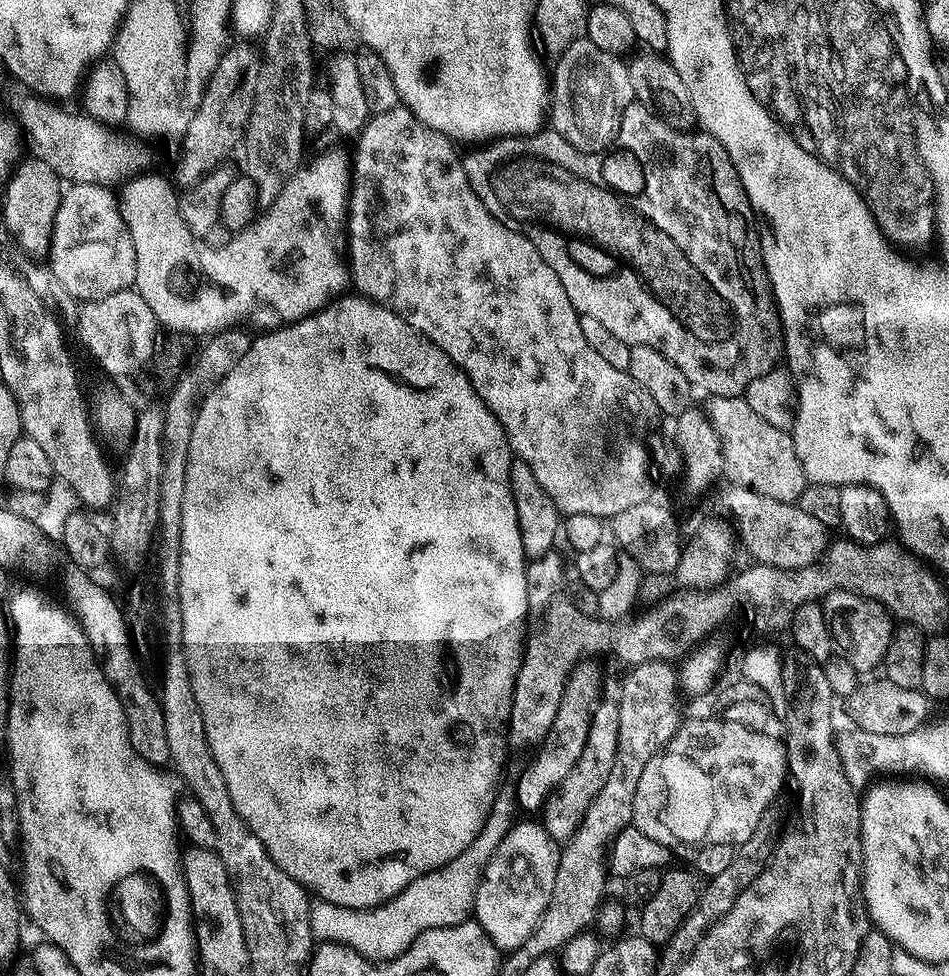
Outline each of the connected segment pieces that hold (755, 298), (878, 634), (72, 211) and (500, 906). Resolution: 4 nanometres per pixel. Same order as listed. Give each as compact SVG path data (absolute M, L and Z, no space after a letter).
M634 102L626 106L622 114L615 144L602 152L580 152L570 146L570 142L566 142L562 134L541 130L530 136L502 136L491 142L481 143L468 150L468 153L465 151L462 159L466 178L474 194L478 194L482 206L486 206L488 213L498 218L502 226L534 242L534 250L538 250L546 266L550 266L550 270L558 274L558 282L562 282L562 290L566 290L566 298L570 298L576 312L602 322L617 338L622 338L622 342L646 346L650 350L656 350L658 354L666 354L666 358L670 358L670 362L674 362L674 366L678 366L678 370L686 374L693 389L700 391L701 388L708 396L743 396L754 378L762 378L762 374L781 363L784 355L784 331L780 325L776 299L772 297L772 288L768 285L768 275L760 253L758 228L755 223L752 225L752 204L744 192L734 162L729 158L727 150L720 145L718 138L714 138L709 132L684 131L688 130L675 124L667 124L645 104Z
M831 592L824 597L822 607L832 632L833 645L839 655L850 662L850 666L854 666L858 673L867 674L871 668L879 669L884 663L884 655L894 631L894 620L890 613L878 602L868 600L856 592Z
M69 183L63 189L58 206L58 214L54 218L52 244L46 253L47 267L52 269L54 278L66 286L66 290L78 302L106 298L106 294L120 292L124 288L132 288L134 284L134 261L132 259L132 243L126 230L118 200L112 196L103 184L74 184Z
M516 822L490 858L478 886L474 918L501 953L513 952L522 946L522 942L526 942L526 938L530 938L530 934L534 934L554 894L560 849L561 845L546 834L543 823Z

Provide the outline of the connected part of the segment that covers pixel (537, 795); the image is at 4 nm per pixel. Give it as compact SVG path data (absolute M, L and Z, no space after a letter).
M577 666L576 669L572 671L572 676L568 679L568 685L565 686L564 693L562 694L562 702L558 706L558 714L554 714L554 722L550 726L546 738L540 741L538 747L535 749L535 752L537 751L536 757L529 762L524 770L524 774L517 778L516 784L514 783L516 802L523 811L525 808L528 812L539 813L541 809L543 809L544 803L546 803L553 792L560 787L560 783L574 770L574 766L578 766L578 758L582 758L582 750L586 747L586 734L590 732L592 712L602 699L599 670L584 667L588 666Z

